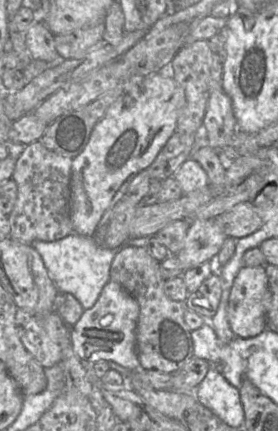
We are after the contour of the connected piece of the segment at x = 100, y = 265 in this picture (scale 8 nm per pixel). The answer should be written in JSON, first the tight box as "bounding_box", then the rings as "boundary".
{"bounding_box":[31,233,149,310],"boundary":[[[71,233],[60,240],[31,243],[31,246],[41,256],[48,275],[59,292],[72,294],[85,310],[95,305],[104,286],[110,281],[110,268],[115,256],[126,247],[145,248],[149,241],[149,237],[134,238],[117,248],[109,249],[104,246],[104,240],[96,243],[93,238],[95,235],[83,236]]]}

